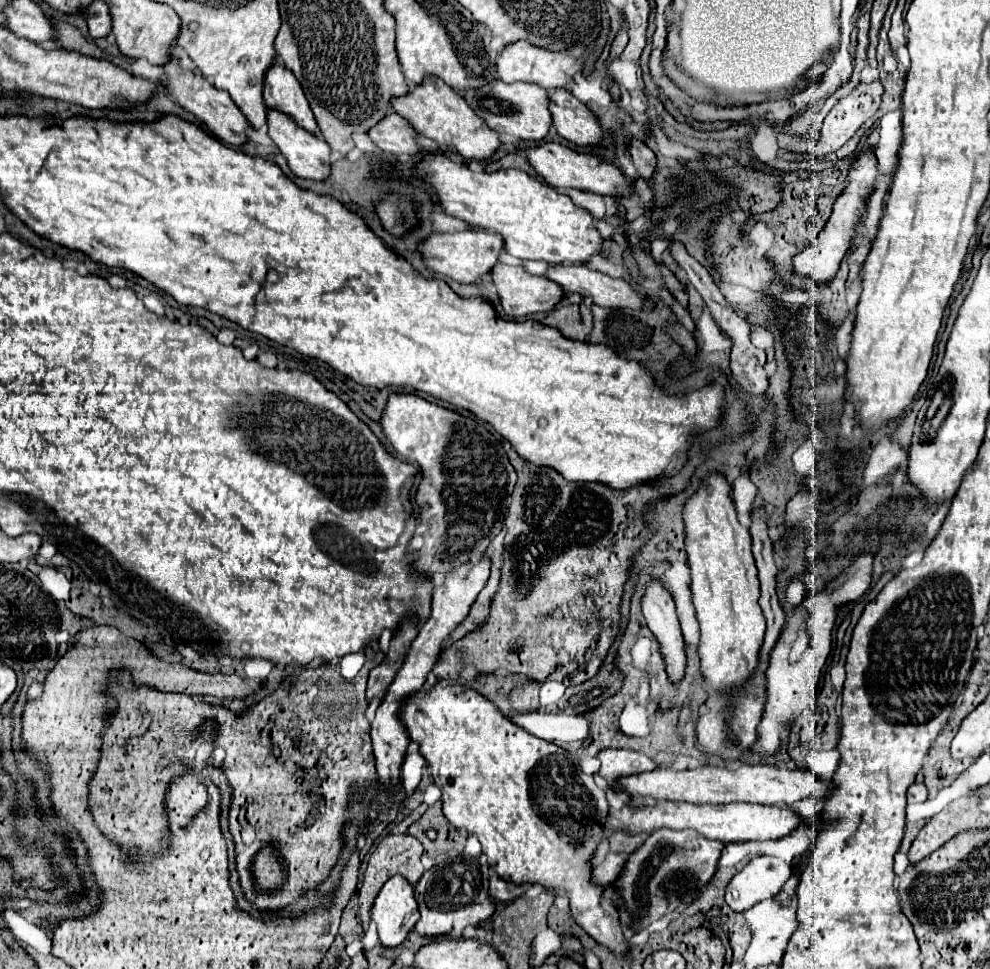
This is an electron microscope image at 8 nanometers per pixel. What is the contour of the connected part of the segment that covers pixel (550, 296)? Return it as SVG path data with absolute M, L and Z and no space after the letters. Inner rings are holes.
M498 264L492 270L492 282L498 288L504 312L512 318L552 312L566 296L562 286L544 276L532 276L522 266L514 268Z

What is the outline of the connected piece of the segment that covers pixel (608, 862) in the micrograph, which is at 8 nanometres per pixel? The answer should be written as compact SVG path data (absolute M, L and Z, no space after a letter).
M610 852L606 856L606 860L594 868L594 876L592 876L594 882L600 882L604 888L608 888L618 878L618 874L622 872L624 862L626 862L626 854Z

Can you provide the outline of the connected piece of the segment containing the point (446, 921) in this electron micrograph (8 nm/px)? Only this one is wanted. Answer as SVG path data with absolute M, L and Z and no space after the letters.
M484 854L476 858L470 858L470 856L448 858L436 868L424 872L420 882L416 884L416 900L420 904L420 914L422 914L416 924L418 934L426 938L444 936L444 934L452 938L460 938L466 926L476 926L494 914L494 900L496 902L516 900L528 890L528 886L516 886L516 884L504 882L492 872L490 874L490 896L488 896L488 874L486 872L488 872L488 866L486 866Z

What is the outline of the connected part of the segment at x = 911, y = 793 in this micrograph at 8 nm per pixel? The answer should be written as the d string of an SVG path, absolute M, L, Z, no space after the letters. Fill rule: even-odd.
M914 782L910 788L908 788L908 804L914 804L914 802L924 802L928 796L926 792L926 786L922 782Z

